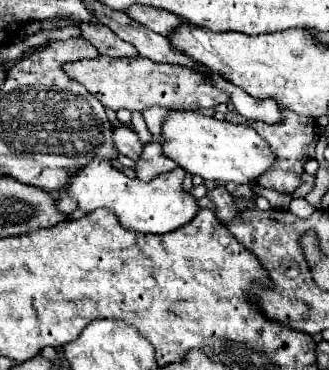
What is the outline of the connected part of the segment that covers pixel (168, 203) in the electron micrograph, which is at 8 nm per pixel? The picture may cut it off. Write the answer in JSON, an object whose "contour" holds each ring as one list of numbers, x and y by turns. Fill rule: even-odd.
{"contour":[[95,157,83,169,67,177,67,183,59,191,59,195,71,197,77,203,77,209,81,209,83,213,95,209,109,209,111,213,115,213,119,223,129,231,169,233,191,221,191,217,199,211,195,197,191,197,181,185,185,175,186,172,179,167,175,171,161,173,151,181,141,181,137,177,135,179,127,177,123,171,115,169,109,161]]}

